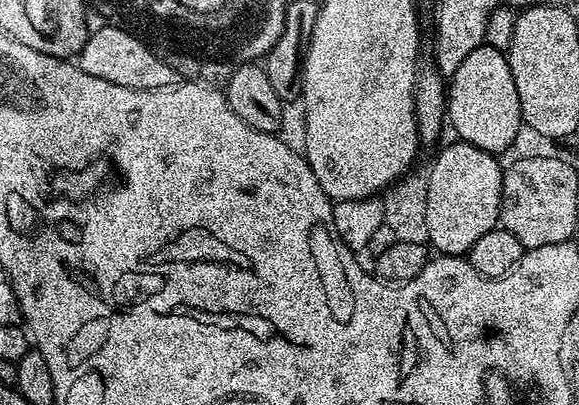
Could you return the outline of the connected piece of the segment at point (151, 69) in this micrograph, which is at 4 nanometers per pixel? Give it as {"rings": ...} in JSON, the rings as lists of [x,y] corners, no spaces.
{"rings":[[[103,23],[99,30],[92,32],[83,49],[77,55],[77,64],[85,75],[105,79],[105,83],[117,83],[117,87],[130,89],[170,89],[180,84],[180,75],[165,63],[155,50],[135,36],[134,32],[118,25]]]}

